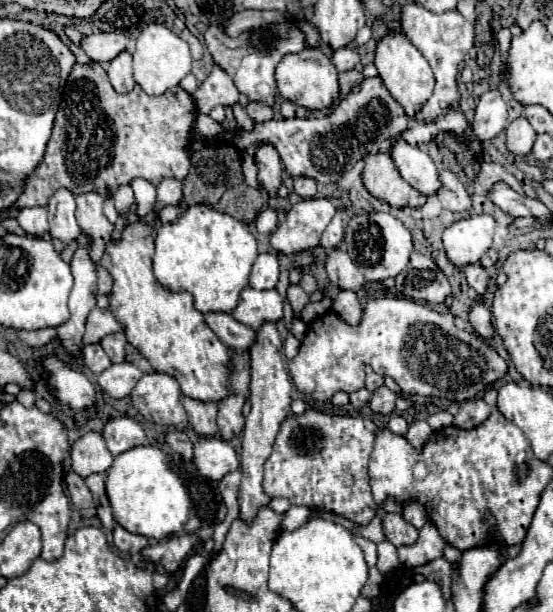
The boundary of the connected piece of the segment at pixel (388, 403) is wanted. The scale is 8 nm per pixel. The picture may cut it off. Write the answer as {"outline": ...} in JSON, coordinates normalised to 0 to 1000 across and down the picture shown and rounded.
{"outline":[[[691,629],[687,636],[680,636],[680,639],[673,642],[669,668],[673,668],[676,675],[687,675],[687,678],[705,678],[705,675],[712,675],[712,668],[716,668],[712,655],[716,655],[716,642],[709,642],[698,629]]]}

